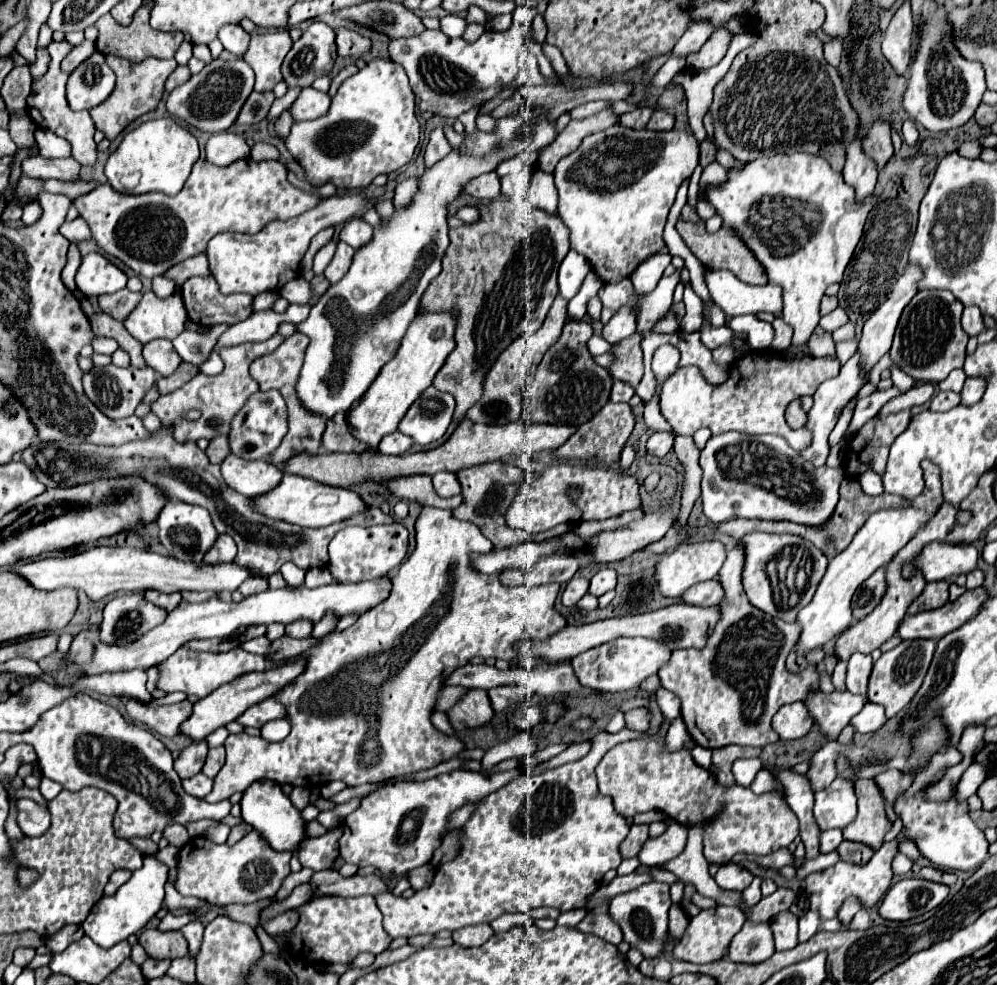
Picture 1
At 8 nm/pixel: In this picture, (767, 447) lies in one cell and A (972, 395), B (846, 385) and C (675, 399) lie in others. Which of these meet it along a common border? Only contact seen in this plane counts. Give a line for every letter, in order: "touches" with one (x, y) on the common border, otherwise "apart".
A: apart
B: touches (809, 461)
C: touches (759, 434)

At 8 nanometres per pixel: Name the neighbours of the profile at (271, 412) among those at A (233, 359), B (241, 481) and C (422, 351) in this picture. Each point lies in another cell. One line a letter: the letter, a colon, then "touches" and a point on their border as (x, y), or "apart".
A: touches (240, 410)
B: touches (247, 458)
C: apart

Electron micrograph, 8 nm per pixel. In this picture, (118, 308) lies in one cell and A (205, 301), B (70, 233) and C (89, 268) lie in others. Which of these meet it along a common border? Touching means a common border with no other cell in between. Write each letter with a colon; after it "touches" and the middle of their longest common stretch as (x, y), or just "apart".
A: apart
B: apart
C: touches (111, 292)

